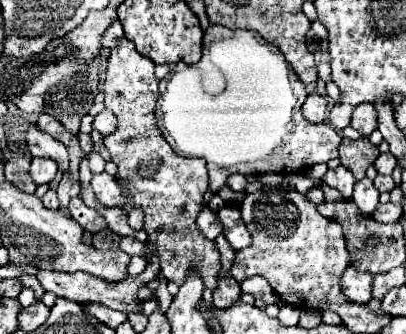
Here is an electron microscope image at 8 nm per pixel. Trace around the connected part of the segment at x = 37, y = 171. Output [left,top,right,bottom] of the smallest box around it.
[30,159,58,185]

